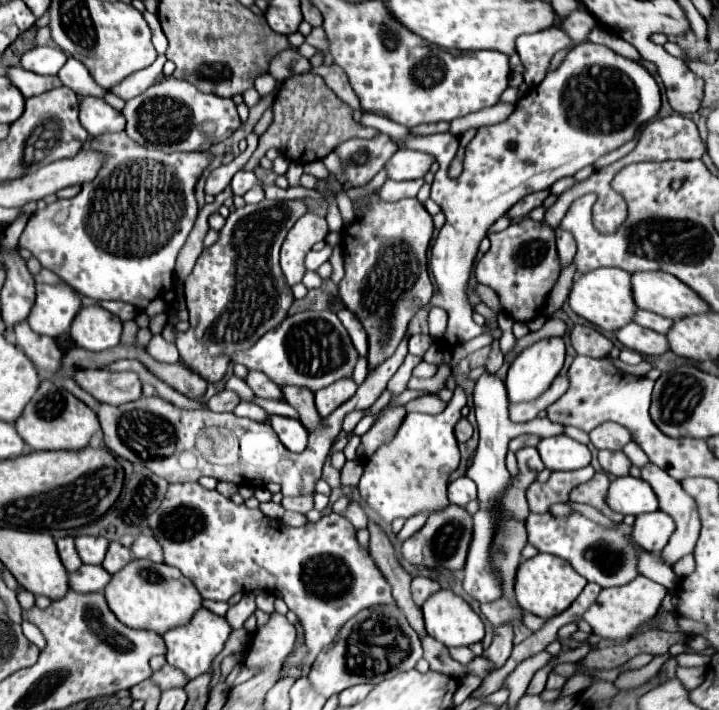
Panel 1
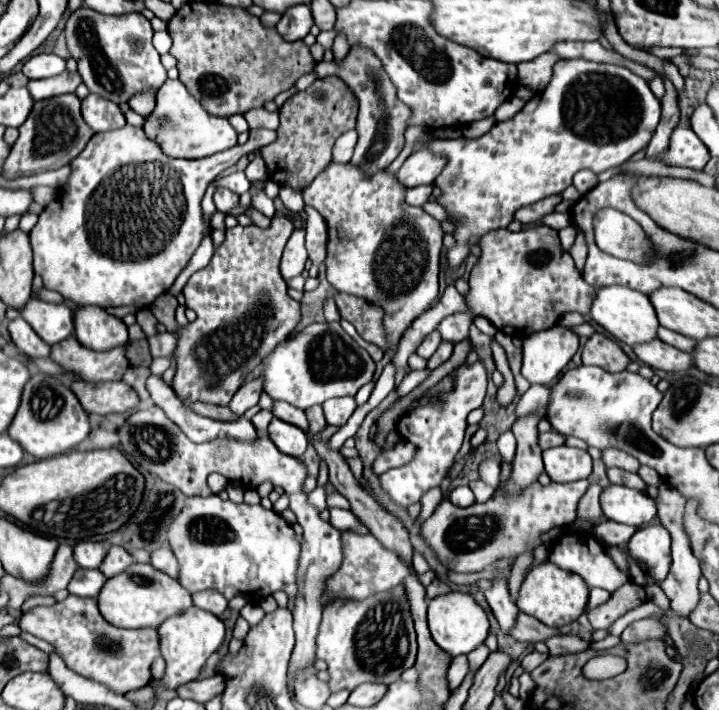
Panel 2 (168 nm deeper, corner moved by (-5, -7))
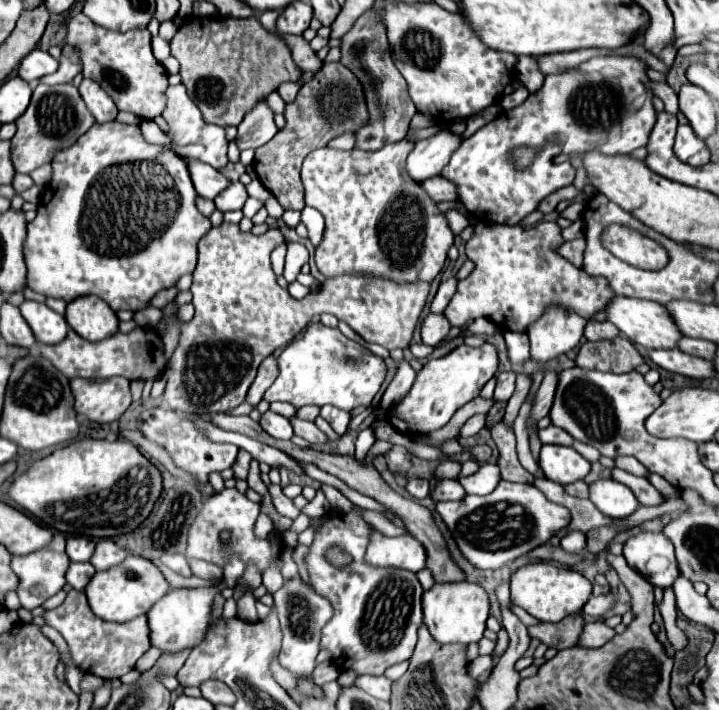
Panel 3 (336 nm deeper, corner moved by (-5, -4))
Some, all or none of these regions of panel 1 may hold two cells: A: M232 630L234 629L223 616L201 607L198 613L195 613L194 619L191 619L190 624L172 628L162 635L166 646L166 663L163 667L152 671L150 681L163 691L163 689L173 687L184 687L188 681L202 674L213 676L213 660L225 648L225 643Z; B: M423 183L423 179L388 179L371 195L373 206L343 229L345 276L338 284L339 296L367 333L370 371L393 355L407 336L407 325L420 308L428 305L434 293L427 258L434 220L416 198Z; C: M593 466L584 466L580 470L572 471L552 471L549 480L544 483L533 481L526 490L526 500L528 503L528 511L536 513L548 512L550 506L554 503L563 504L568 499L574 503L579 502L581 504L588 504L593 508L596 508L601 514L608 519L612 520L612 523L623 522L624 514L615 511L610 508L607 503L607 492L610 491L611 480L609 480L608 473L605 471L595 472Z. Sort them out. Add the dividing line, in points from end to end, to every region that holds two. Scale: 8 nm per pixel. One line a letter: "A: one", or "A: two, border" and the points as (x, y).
A: two, border (166, 663), (168, 662), (176, 667), (188, 680)
B: two, border (376, 193), (377, 197), (383, 201), (415, 197)
C: two, border (596, 473), (588, 480), (577, 485), (568, 494), (569, 498)

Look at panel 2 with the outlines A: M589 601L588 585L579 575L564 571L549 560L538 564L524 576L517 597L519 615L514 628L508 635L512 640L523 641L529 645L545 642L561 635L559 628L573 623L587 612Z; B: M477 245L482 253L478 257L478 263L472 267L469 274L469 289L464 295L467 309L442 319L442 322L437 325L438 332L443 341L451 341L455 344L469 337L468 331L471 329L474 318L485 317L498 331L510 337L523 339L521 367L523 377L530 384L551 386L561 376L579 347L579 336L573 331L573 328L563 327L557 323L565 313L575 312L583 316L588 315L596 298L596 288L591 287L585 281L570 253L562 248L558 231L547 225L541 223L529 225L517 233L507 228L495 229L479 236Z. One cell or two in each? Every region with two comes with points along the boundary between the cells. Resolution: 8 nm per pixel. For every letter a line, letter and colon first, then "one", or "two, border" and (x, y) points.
A: two, border (519, 612), (525, 612), (548, 626), (558, 628)
B: two, border (556, 324), (542, 330), (537, 330), (523, 339)

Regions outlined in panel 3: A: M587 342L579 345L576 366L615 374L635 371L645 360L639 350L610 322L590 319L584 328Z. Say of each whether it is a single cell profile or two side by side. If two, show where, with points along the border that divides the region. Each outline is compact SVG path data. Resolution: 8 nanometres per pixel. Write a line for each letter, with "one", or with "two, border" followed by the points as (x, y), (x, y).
A: two, border (620, 335), (603, 338), (587, 341)

